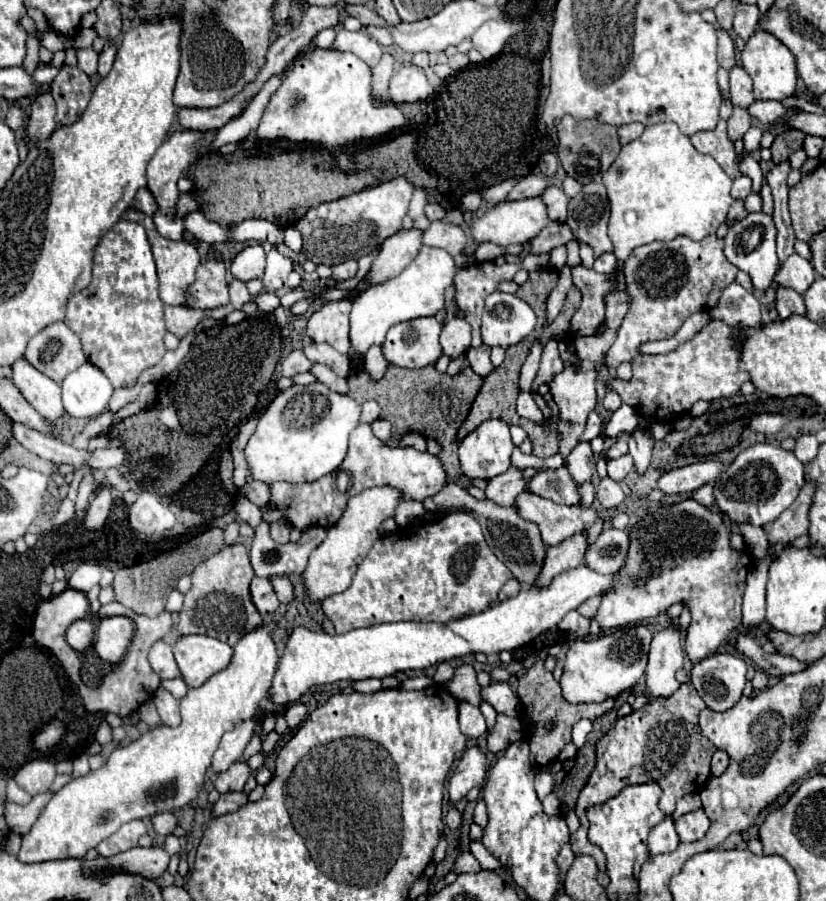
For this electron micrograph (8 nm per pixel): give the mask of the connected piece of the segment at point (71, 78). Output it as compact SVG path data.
M62 65L52 81L52 97L56 101L56 119L60 125L72 125L84 113L92 95L92 85L86 73L78 67Z

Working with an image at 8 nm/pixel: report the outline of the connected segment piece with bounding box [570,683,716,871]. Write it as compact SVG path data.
M686 683L672 697L668 697L668 699L650 699L642 709L632 711L628 717L618 719L614 729L610 729L598 741L598 745L596 745L596 755L598 755L596 767L594 767L588 783L580 791L580 797L578 797L578 803L576 803L576 815L580 817L580 829L574 835L570 835L570 845L572 845L574 855L590 855L596 861L598 871L606 871L604 853L588 841L586 809L590 805L604 803L604 801L616 797L624 787L638 785L638 783L658 783L664 789L664 813L666 815L672 815L674 805L680 797L684 797L688 793L698 793L704 787L704 783L708 781L708 775L710 775L710 757L716 751L716 747L700 733L700 727L698 727L698 713L704 707L706 705L700 699L700 695L696 693L696 689L690 683Z

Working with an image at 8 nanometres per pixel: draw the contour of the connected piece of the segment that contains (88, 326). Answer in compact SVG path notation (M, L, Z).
M120 219L108 233L102 235L98 245L94 247L94 267L92 281L84 291L78 291L68 299L64 323L78 333L84 355L90 363L100 367L112 385L118 387L134 387L140 373L152 365L156 365L166 353L164 347L164 305L158 297L158 277L156 265L152 257L152 249L146 237L146 231L140 223L132 223Z

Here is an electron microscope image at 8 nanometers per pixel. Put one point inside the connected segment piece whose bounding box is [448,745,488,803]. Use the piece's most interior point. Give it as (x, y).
(471, 770)

